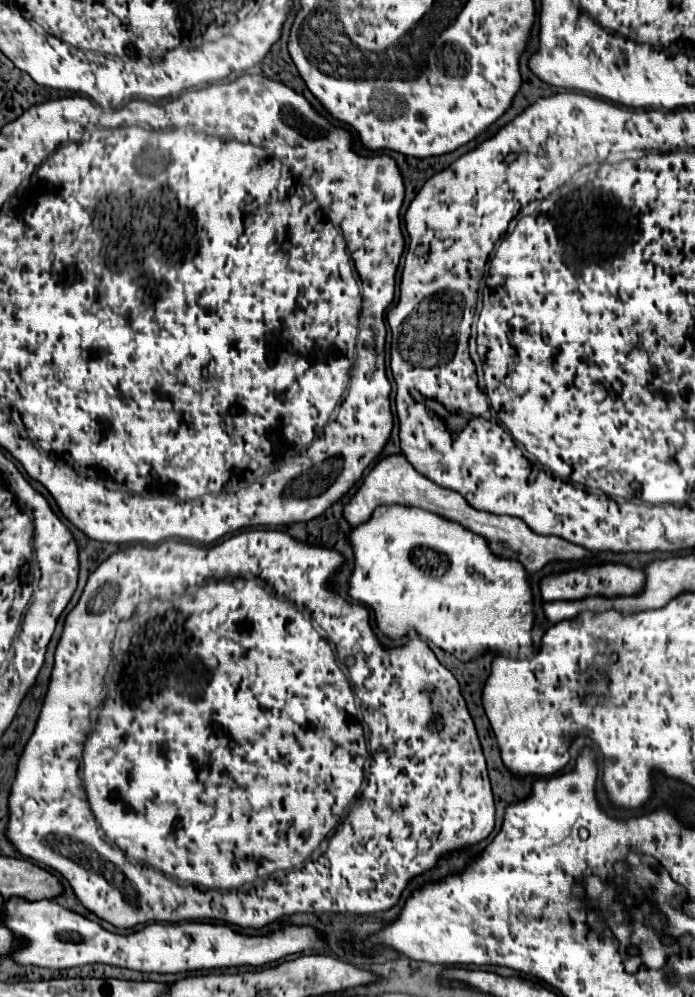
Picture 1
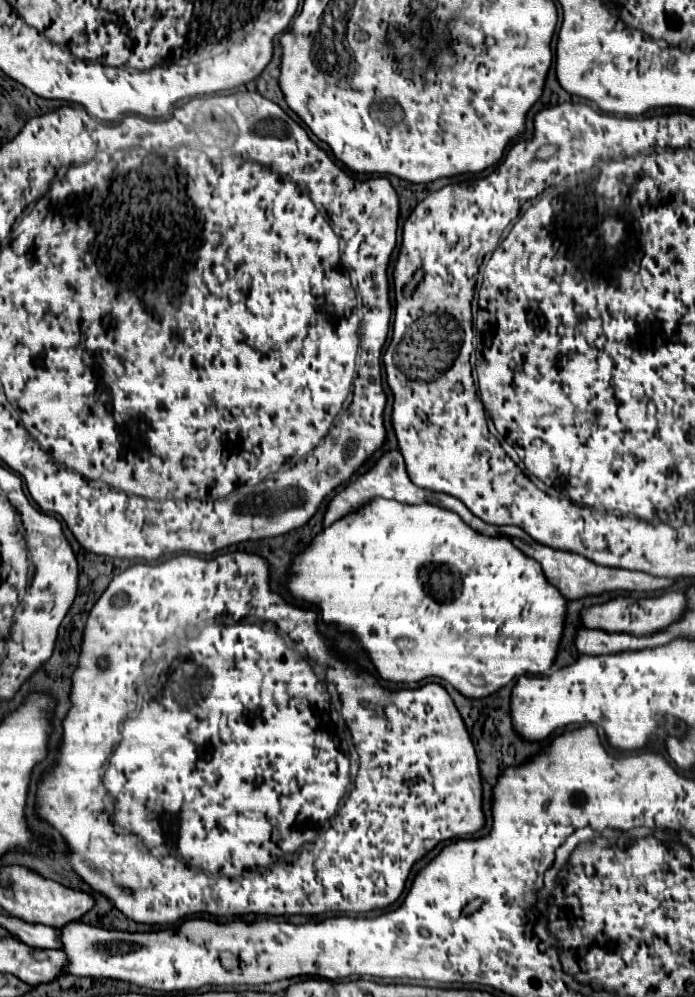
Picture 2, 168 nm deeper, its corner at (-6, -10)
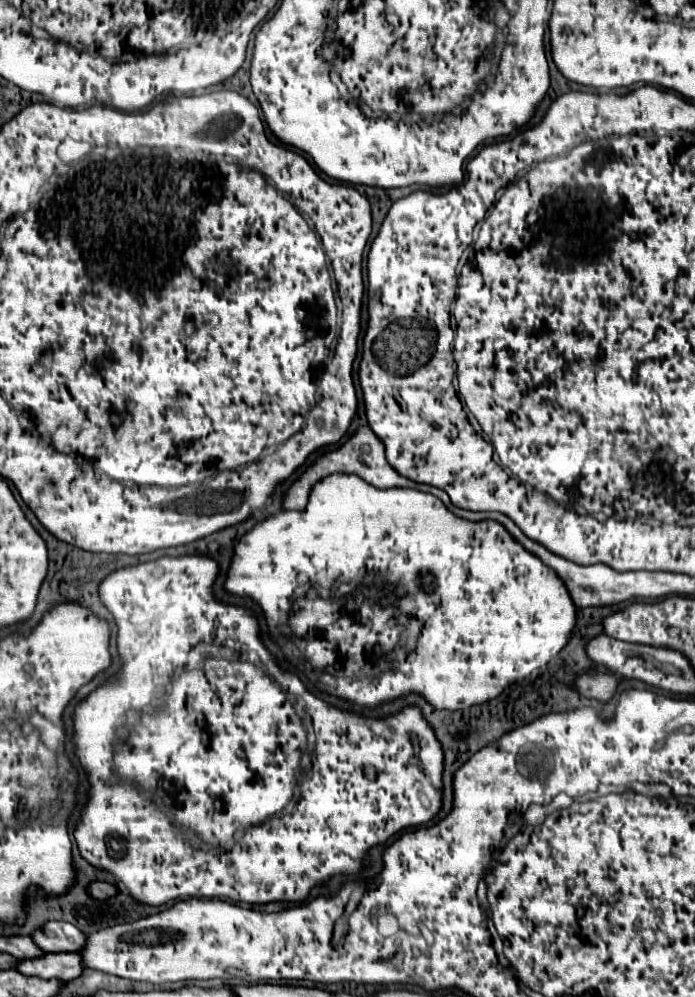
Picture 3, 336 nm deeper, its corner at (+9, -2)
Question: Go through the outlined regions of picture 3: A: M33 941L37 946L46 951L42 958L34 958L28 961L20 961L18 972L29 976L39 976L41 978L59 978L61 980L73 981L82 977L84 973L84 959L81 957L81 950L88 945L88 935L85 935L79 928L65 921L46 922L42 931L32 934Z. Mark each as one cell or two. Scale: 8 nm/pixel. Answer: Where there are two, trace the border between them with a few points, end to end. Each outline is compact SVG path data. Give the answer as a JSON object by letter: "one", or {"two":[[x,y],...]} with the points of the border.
{"A":{"two":[[46,953],[63,952],[79,953]]}}

